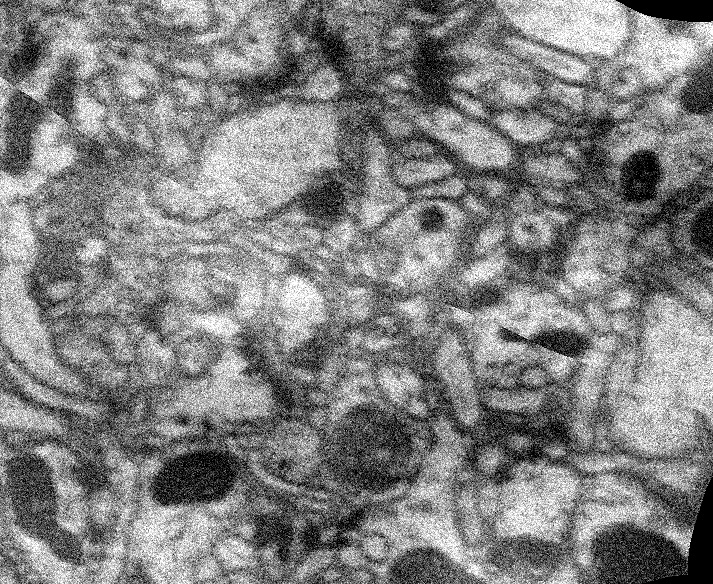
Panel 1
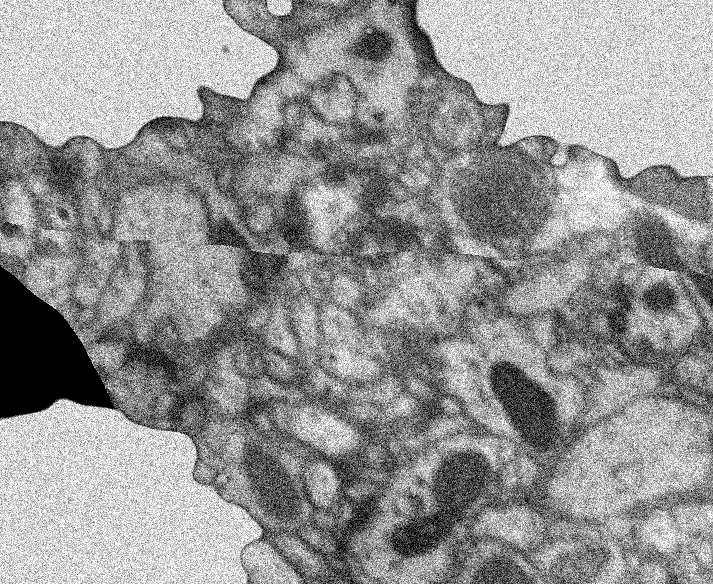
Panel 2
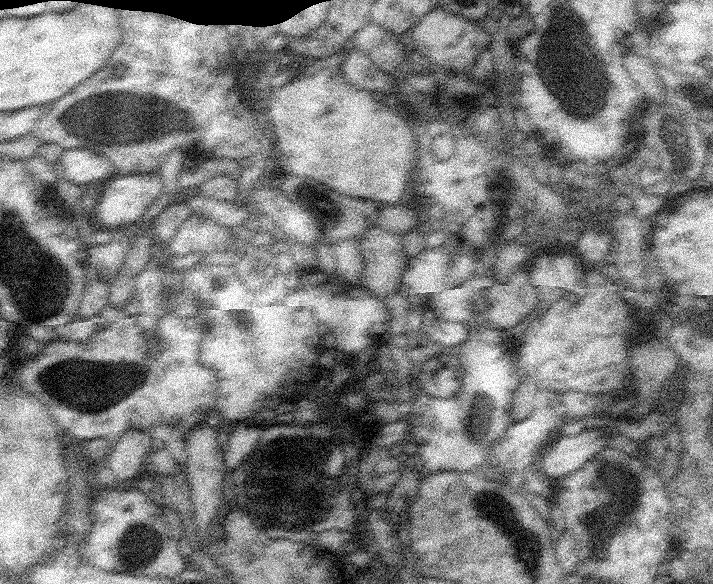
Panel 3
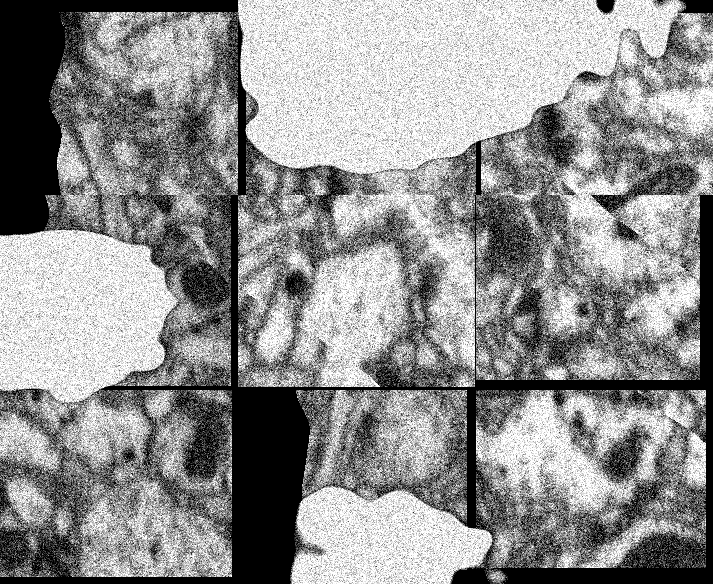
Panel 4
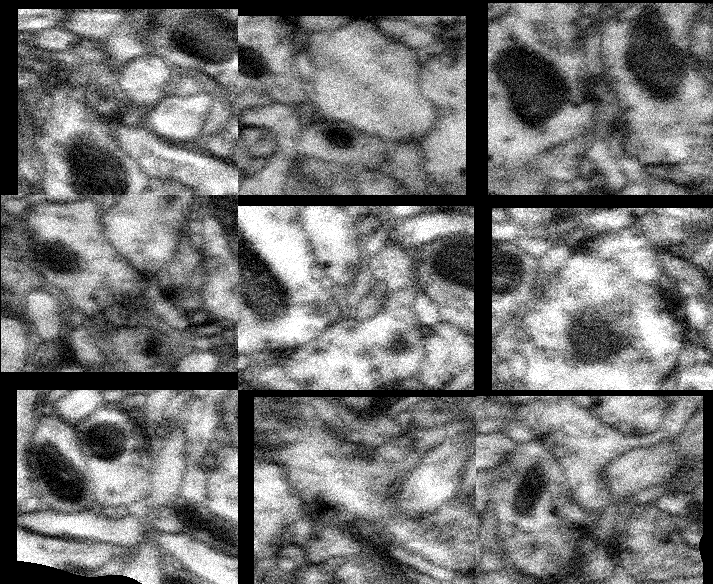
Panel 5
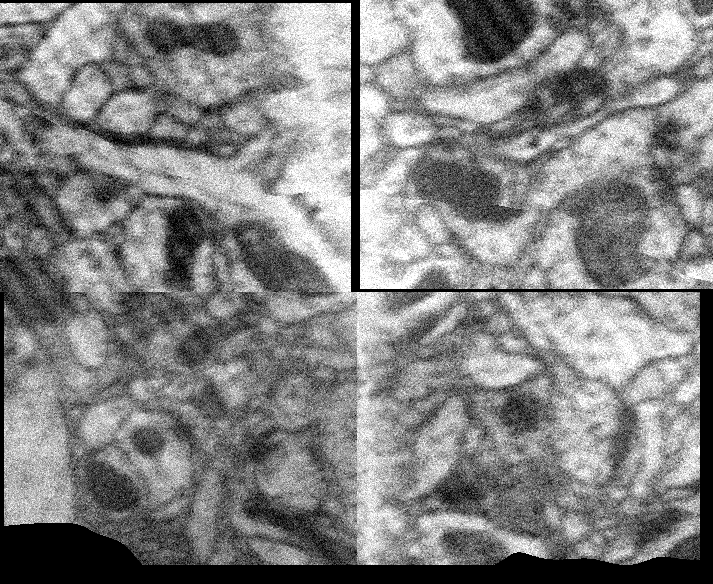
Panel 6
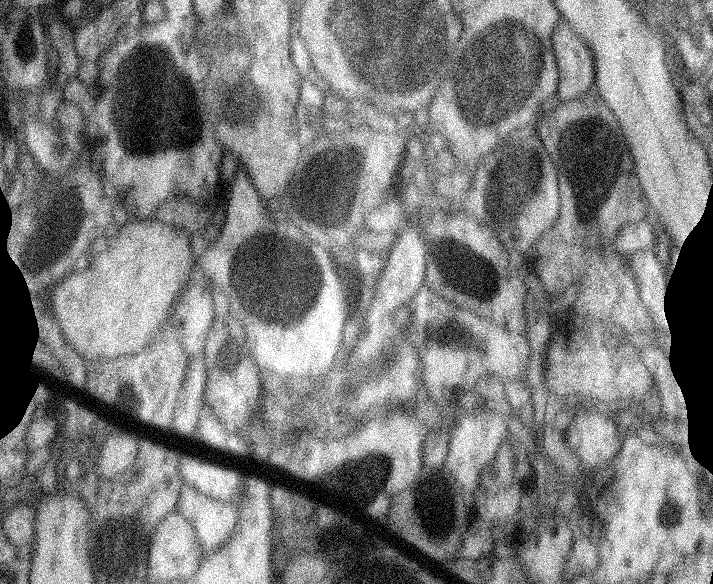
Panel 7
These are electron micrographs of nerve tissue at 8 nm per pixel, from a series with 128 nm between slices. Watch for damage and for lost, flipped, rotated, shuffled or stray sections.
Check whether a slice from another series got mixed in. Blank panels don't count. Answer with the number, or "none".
none

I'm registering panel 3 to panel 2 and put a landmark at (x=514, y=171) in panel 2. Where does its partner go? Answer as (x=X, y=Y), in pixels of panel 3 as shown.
(x=302, y=503)

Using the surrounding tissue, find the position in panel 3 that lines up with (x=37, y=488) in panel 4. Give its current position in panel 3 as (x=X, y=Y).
(x=534, y=452)

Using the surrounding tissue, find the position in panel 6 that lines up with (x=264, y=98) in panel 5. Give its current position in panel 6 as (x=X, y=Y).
(x=241, y=72)

